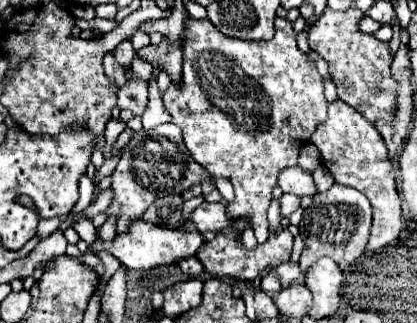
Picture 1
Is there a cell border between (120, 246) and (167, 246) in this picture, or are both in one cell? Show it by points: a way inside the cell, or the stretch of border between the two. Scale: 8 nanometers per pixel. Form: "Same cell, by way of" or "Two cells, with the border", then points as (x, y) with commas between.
Same cell, by way of (143, 250)

